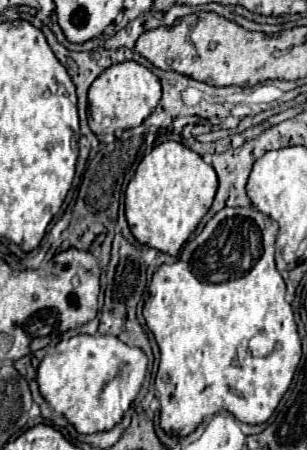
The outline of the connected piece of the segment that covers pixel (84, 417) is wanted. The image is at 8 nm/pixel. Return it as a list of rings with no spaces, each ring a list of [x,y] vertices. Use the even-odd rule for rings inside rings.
[[[75,335],[61,341],[55,353],[45,355],[37,369],[37,383],[45,401],[61,415],[65,415],[79,433],[97,433],[113,429],[135,401],[147,373],[147,355],[139,347],[129,347],[113,335]]]

